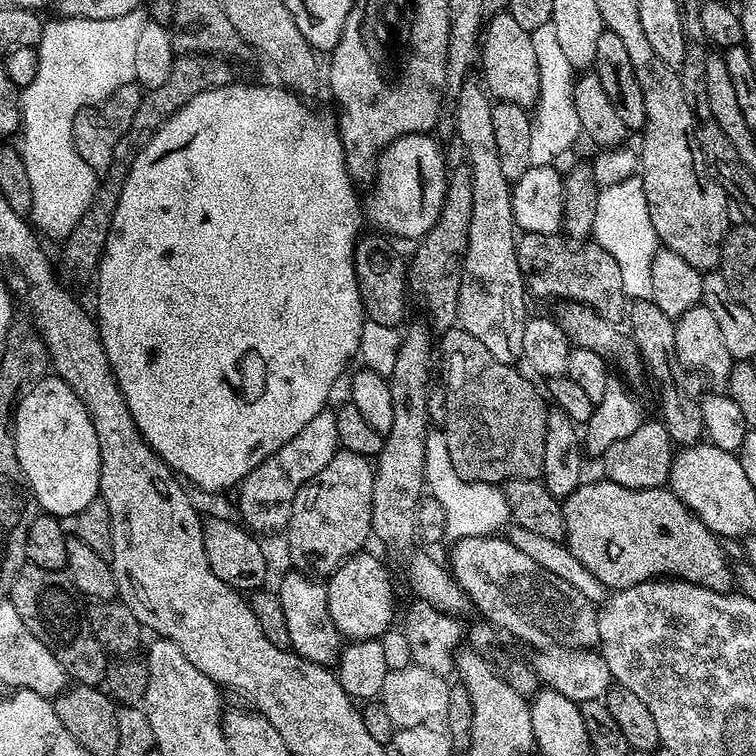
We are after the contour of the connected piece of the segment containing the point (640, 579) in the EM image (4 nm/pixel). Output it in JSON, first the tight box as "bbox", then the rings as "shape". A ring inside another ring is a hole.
{"bbox":[562,478,733,591],"shape":[[[599,478],[589,484],[588,481],[580,483],[571,494],[563,497],[562,503],[566,522],[563,543],[567,544],[570,554],[574,554],[574,558],[578,558],[578,562],[582,562],[582,566],[586,566],[586,570],[590,570],[590,574],[609,590],[636,590],[660,578],[656,576],[677,576],[697,588],[733,591],[732,568],[724,557],[721,537],[715,536],[667,487],[627,489]]]}

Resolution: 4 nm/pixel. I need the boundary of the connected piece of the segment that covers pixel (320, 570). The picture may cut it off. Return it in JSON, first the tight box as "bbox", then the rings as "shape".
{"bbox":[286,450,374,578],"shape":[[[338,450],[334,454],[334,458],[330,458],[329,464],[319,472],[314,474],[314,478],[310,478],[310,482],[306,482],[298,490],[298,494],[294,494],[294,506],[290,510],[290,518],[288,519],[288,527],[286,535],[288,535],[288,556],[292,559],[291,566],[297,573],[305,573],[312,578],[327,578],[332,575],[333,570],[339,566],[346,558],[350,558],[355,552],[365,551],[364,544],[373,535],[372,530],[372,491],[374,490],[374,464],[369,457],[359,456],[353,452]]]}

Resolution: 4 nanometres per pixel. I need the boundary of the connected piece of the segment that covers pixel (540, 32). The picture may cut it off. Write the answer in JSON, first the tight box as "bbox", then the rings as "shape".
{"bbox":[530,22,582,167],"shape":[[[549,22],[538,26],[532,33],[534,55],[538,57],[538,86],[540,93],[534,105],[532,129],[530,130],[530,162],[534,167],[553,165],[558,154],[575,149],[576,139],[582,133],[578,122],[578,110],[574,110],[574,70],[565,57],[558,34]]]}

